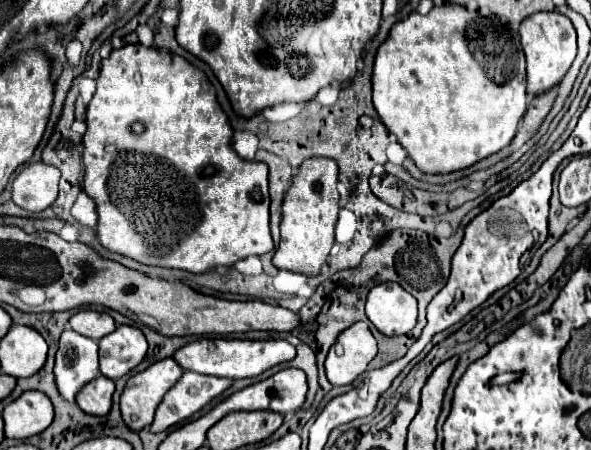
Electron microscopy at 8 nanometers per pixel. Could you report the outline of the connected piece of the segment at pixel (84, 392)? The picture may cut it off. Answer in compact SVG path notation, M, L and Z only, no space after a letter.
M98 374L98 378L90 380L90 384L84 384L78 390L76 404L88 414L104 416L110 412L112 394L114 394L114 382L102 374Z

